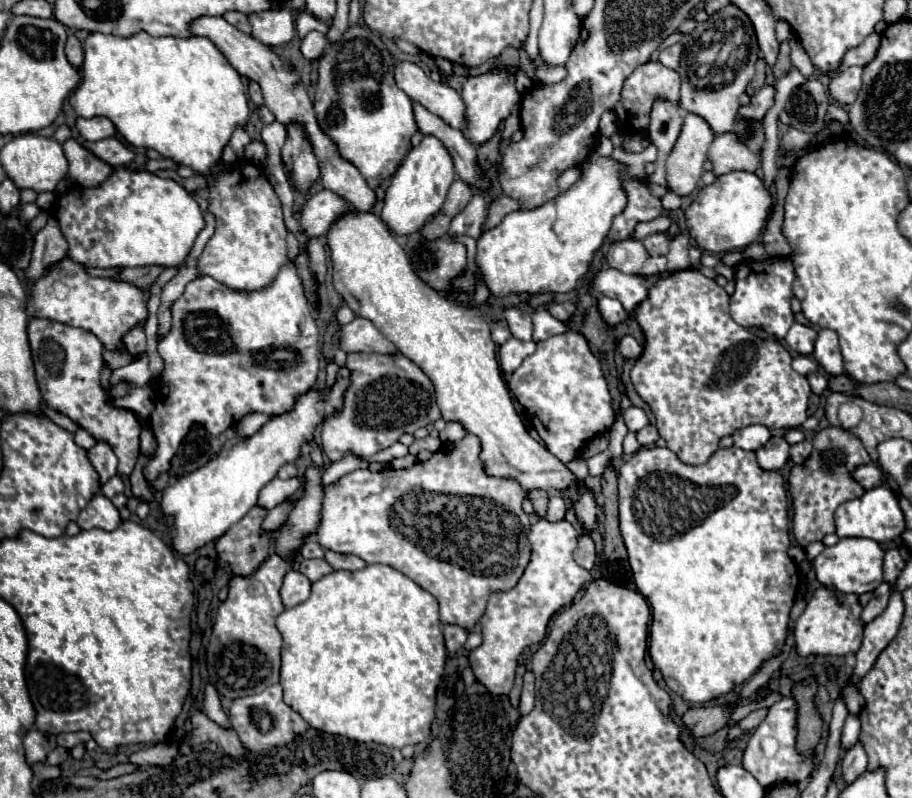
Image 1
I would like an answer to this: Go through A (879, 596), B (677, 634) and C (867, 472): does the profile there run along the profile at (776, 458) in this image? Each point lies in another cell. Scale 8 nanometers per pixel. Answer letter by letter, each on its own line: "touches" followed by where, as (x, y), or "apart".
A: apart
B: touches (761, 466)
C: apart

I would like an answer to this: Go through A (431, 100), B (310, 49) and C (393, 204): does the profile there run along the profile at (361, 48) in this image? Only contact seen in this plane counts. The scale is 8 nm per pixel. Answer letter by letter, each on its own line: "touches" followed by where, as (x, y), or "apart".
A: touches (397, 84)
B: touches (324, 53)
C: touches (399, 164)

